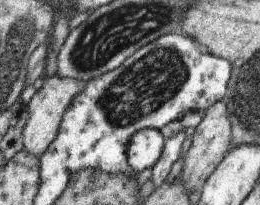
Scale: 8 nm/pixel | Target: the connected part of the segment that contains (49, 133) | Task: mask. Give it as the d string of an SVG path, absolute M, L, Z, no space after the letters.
M51 76L43 82L43 88L33 96L33 100L29 102L29 122L25 128L25 150L33 152L35 156L43 158L43 154L51 148L51 144L55 144L55 140L59 138L59 130L63 128L63 120L67 116L67 112L71 110L73 102L89 88L87 80L75 80L75 78L63 78L63 76Z

